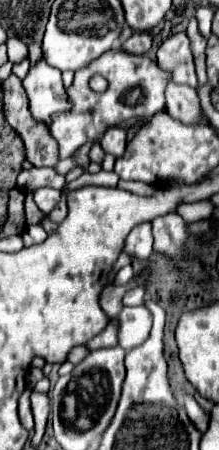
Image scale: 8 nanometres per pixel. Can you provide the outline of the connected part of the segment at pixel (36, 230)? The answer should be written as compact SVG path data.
M29 225L25 231L23 231L23 243L25 243L25 247L31 247L31 245L35 245L35 243L43 243L45 239L47 239L47 233L45 233L45 229L41 227L41 225Z

